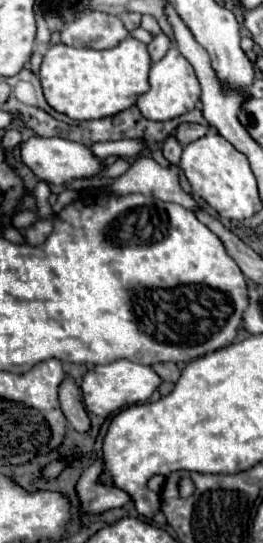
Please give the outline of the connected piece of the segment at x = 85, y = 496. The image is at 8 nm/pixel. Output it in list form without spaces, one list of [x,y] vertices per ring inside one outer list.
[[[97,440],[95,444],[95,454],[97,458],[89,464],[89,468],[81,474],[81,478],[75,484],[77,498],[81,502],[79,514],[101,514],[111,508],[121,508],[127,504],[131,498],[123,490],[117,490],[115,486],[103,486],[97,482],[103,464],[101,464],[101,442]]]

